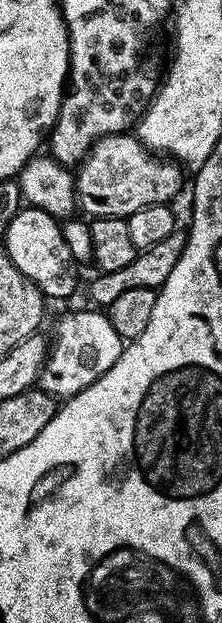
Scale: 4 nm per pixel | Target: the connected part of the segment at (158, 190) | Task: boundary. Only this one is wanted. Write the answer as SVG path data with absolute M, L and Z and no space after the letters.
M131 133L106 136L94 143L75 171L76 204L92 218L128 219L143 206L171 203L184 182L183 173L175 161L153 156Z

